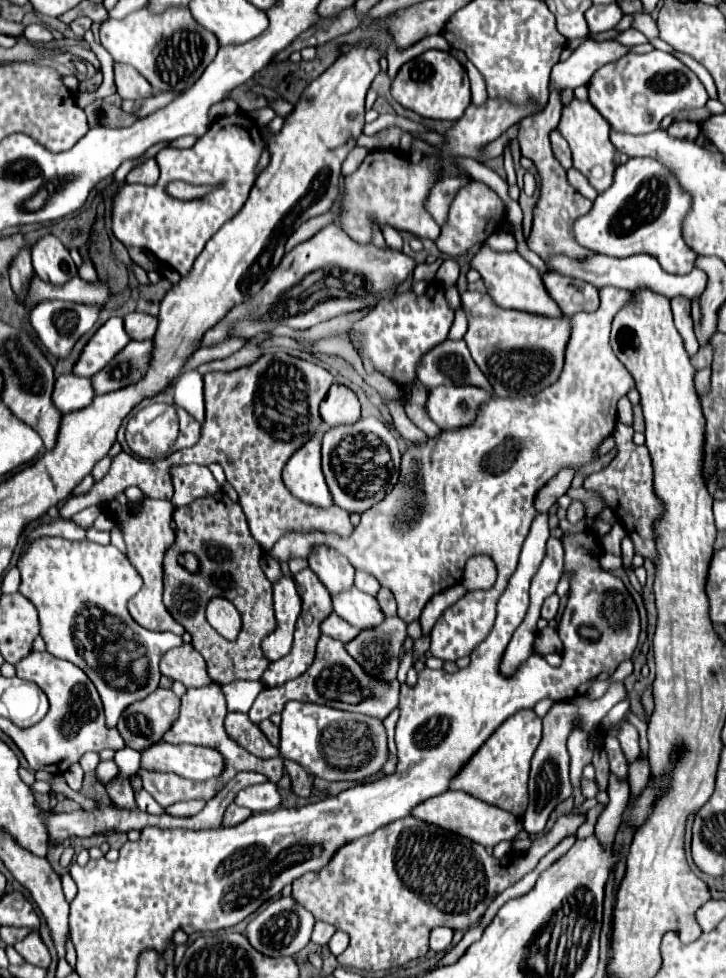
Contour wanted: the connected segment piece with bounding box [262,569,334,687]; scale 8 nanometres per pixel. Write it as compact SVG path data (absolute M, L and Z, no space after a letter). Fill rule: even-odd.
M304 569L304 571L296 573L294 575L294 583L296 583L296 589L298 589L298 593L302 597L302 613L300 613L300 617L296 621L296 631L294 631L294 647L286 657L282 657L282 659L278 659L278 661L268 665L266 673L262 675L262 683L266 687L278 687L278 685L282 685L282 683L286 683L290 679L296 679L310 667L310 663L314 661L314 655L316 655L318 637L322 635L320 633L320 623L334 611L332 609L332 597L326 591L326 587L322 587L322 583L314 575L314 571Z

